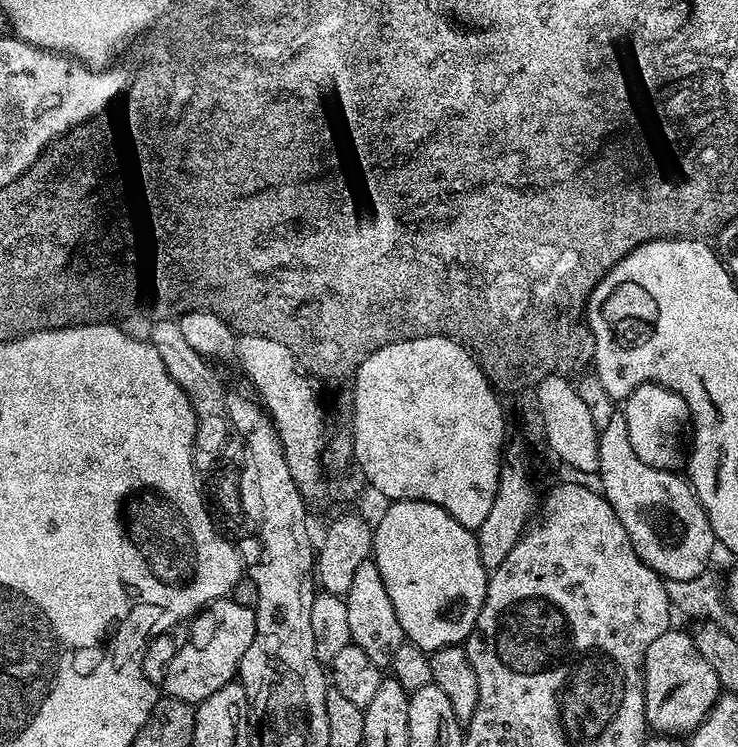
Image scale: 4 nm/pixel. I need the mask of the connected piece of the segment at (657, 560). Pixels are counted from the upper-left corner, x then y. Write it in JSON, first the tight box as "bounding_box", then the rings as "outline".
{"bounding_box":[598,410,718,581],"outline":[[[618,410],[614,418],[610,418],[609,424],[600,429],[598,466],[600,492],[610,502],[614,514],[618,514],[618,522],[622,522],[640,561],[653,568],[665,581],[692,580],[695,576],[702,575],[709,567],[708,559],[712,556],[712,547],[717,547],[718,541],[712,535],[712,527],[696,497],[696,491],[681,473],[681,477],[679,476],[678,471],[651,468],[634,454],[623,411]]]}

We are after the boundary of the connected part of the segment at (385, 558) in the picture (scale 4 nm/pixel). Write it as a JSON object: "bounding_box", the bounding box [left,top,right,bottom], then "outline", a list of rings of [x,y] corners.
{"bounding_box":[371,500,490,654],"outline":[[[394,500],[387,507],[388,509],[381,514],[380,521],[375,521],[374,524],[371,559],[375,560],[378,566],[378,574],[382,574],[382,582],[386,585],[386,594],[390,594],[390,602],[394,602],[394,614],[398,614],[398,626],[402,626],[407,643],[417,644],[423,652],[429,654],[446,646],[463,645],[478,622],[478,614],[482,610],[482,602],[486,598],[490,575],[489,569],[482,566],[475,531],[462,526],[454,518],[450,518],[450,514],[446,514],[446,510],[442,510],[442,506],[434,506],[425,500]]]}

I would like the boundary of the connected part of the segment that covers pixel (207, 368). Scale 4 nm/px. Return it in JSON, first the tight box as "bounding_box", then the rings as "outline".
{"bounding_box":[148,319,228,464],"outline":[[[175,319],[156,320],[149,332],[148,340],[152,347],[158,350],[159,357],[167,366],[167,372],[174,378],[174,382],[178,383],[178,386],[187,394],[195,414],[202,416],[200,434],[195,437],[193,460],[198,464],[203,463],[207,454],[210,454],[212,450],[217,450],[220,446],[224,432],[226,432],[226,420],[220,418],[228,413],[226,405],[228,398],[226,398],[224,386],[213,369],[215,367],[204,356],[198,354],[190,346],[190,342],[183,337],[179,323]]]}

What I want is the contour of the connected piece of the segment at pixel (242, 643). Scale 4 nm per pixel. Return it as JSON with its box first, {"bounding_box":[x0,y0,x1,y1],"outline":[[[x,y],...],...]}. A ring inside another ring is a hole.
{"bounding_box":[163,598,256,705],"outline":[[[233,598],[215,600],[192,617],[188,628],[188,641],[180,648],[177,656],[168,660],[164,668],[163,691],[190,705],[201,704],[214,690],[233,683],[237,679],[242,654],[254,642],[256,614],[251,607],[239,604]]]}

